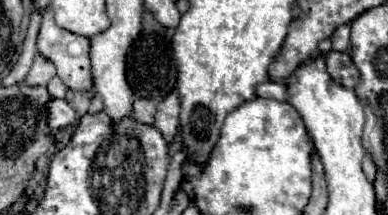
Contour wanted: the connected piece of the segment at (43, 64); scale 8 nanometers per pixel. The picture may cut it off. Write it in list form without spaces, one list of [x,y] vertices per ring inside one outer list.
[[[39,54],[39,56],[35,58],[35,62],[33,62],[33,66],[31,66],[25,82],[31,84],[31,86],[47,86],[47,82],[49,82],[53,76],[55,76],[55,66],[53,66],[53,62],[49,62],[45,56]]]

